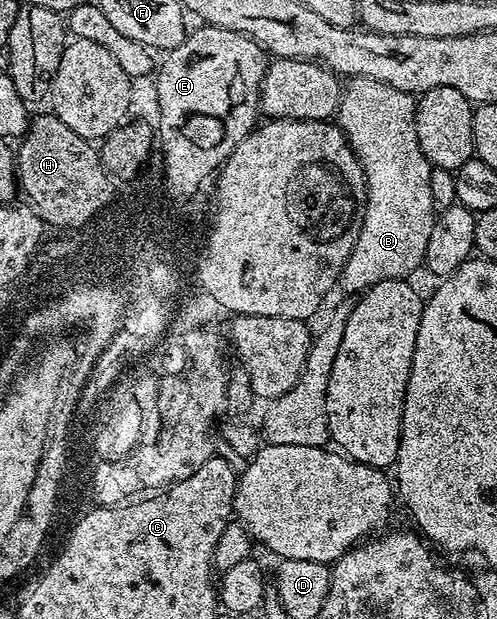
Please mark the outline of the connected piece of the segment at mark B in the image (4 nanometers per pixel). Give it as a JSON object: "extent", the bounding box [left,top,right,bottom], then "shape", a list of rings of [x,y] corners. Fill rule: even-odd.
{"extent":[338,76,438,294],"shape":[[[368,76],[349,79],[340,97],[338,123],[351,142],[356,157],[360,159],[368,183],[364,225],[338,284],[341,289],[344,287],[345,293],[363,294],[383,280],[411,277],[411,272],[424,264],[426,242],[430,242],[430,230],[438,215],[430,198],[430,174],[433,167],[418,146],[416,106],[413,97],[407,92],[399,92],[397,88],[371,80]]]}

